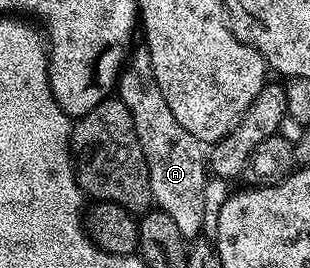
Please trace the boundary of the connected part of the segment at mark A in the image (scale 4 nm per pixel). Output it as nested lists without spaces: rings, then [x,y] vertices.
[[[146,48],[132,52],[126,58],[117,82],[117,100],[125,103],[133,115],[133,127],[139,136],[143,154],[149,167],[151,196],[154,204],[177,223],[177,231],[185,239],[195,239],[203,229],[203,192],[207,189],[209,169],[205,164],[204,146],[181,123],[177,123],[173,111],[157,87],[157,79],[151,74],[151,60]]]

